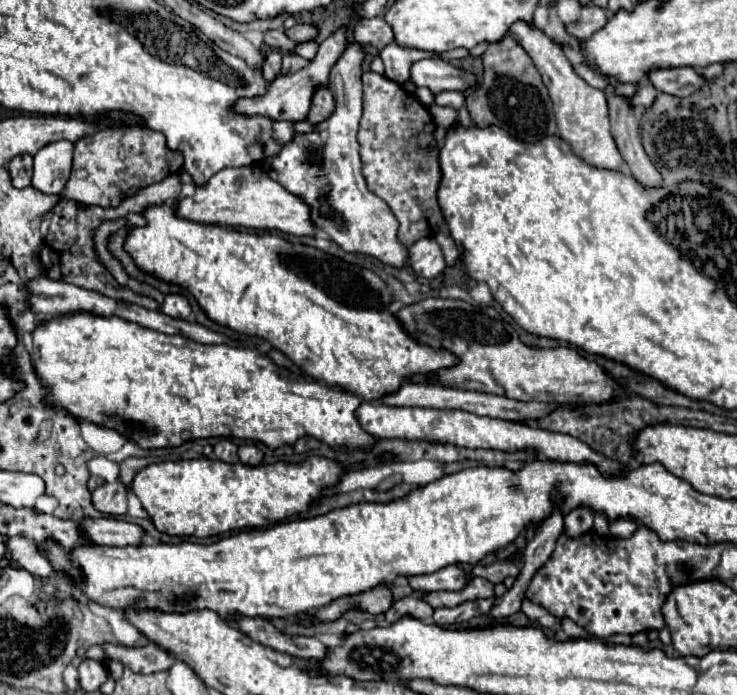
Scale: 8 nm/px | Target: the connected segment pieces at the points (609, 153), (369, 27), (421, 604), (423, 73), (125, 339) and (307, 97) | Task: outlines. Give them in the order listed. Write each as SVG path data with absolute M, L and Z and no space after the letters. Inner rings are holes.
M517 20L507 30L507 36L513 38L517 44L525 48L525 52L531 56L535 68L541 74L543 84L549 90L553 108L555 108L555 120L559 128L559 136L571 146L575 156L585 160L587 164L603 170L623 170L623 158L615 146L615 140L611 136L611 124L609 124L609 112L607 112L607 98L603 90L591 88L581 76L575 74L571 62L563 54L563 50L537 26L527 24L523 20Z
M381 16L365 18L353 26L353 40L363 46L373 46L381 50L383 46L393 42L393 30Z
M405 596L405 598L397 600L397 602L387 610L387 622L391 624L391 622L399 620L403 614L411 614L411 616L421 618L421 620L425 620L425 622L433 620L433 608L431 608L425 600L421 600L421 598L417 598L417 596Z
M423 58L423 60L413 62L409 80L417 88L427 86L433 94L439 94L443 90L463 92L465 88L469 88L477 82L471 72L463 72L441 58Z
M91 312L49 318L31 332L31 338L35 374L45 382L43 404L47 408L65 410L77 420L117 430L141 448L181 446L189 438L211 436L255 440L271 450L283 444L295 444L301 436L313 436L329 446L347 448L369 448L375 442L355 418L355 410L361 404L359 396L279 368L255 348L235 348L227 344L207 346L187 340L185 336L171 336L143 328L119 316L107 318Z
M339 28L335 34L331 34L327 40L323 40L319 44L317 56L311 60L311 64L291 76L279 74L269 86L267 92L263 96L253 96L253 98L243 98L243 100L235 100L235 112L239 112L241 116L267 116L271 120L287 120L287 122L295 122L295 120L305 120L309 106L311 106L311 96L315 92L317 86L327 86L329 80L329 70L333 68L333 64L337 62L337 58L343 54L347 46L347 36L345 36L345 28Z

